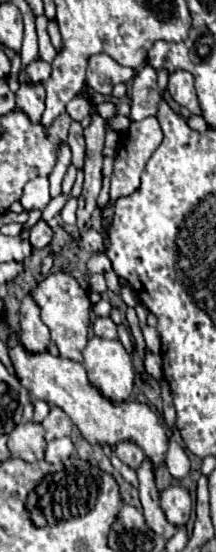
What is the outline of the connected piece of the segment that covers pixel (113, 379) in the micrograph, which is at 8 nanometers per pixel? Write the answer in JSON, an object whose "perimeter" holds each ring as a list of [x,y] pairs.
{"perimeter":[[[90,338],[84,348],[84,368],[92,384],[110,400],[122,402],[130,396],[134,384],[132,356],[124,350],[120,340]]]}

